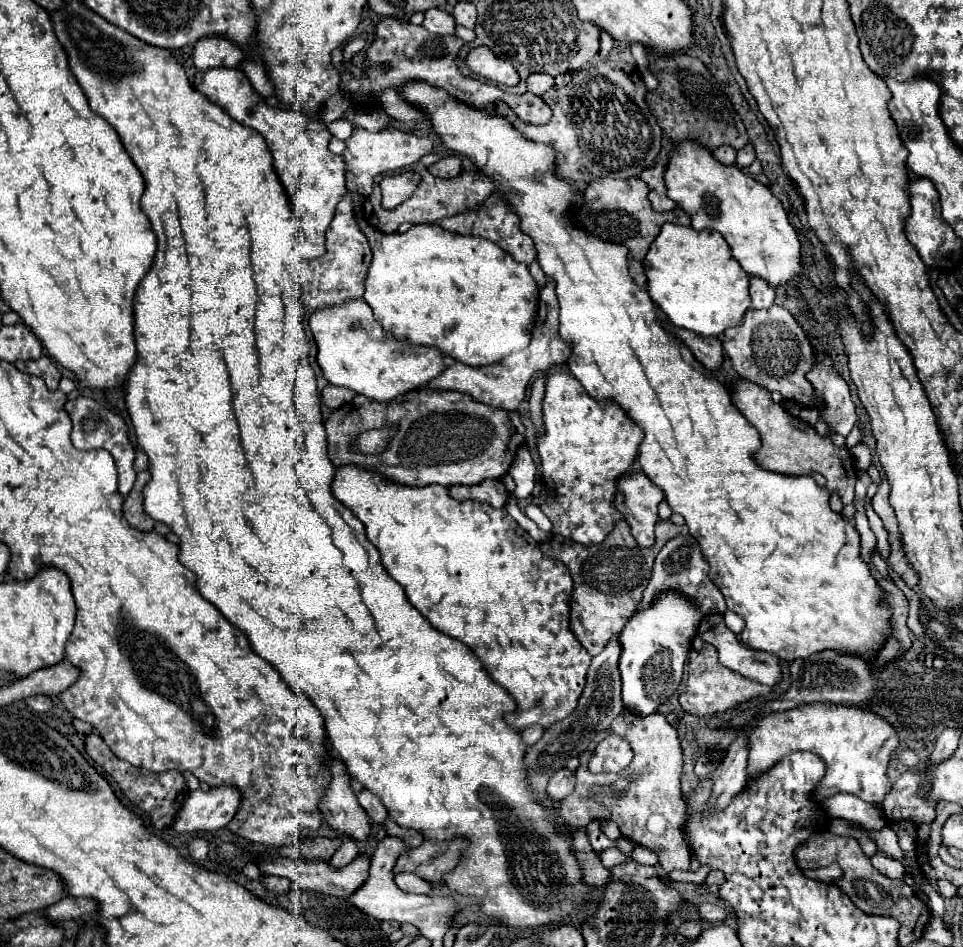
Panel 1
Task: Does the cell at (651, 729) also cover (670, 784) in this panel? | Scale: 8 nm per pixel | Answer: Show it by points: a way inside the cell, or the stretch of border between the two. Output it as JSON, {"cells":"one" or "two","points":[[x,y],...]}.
{"cells":"one","points":[[661,763]]}

